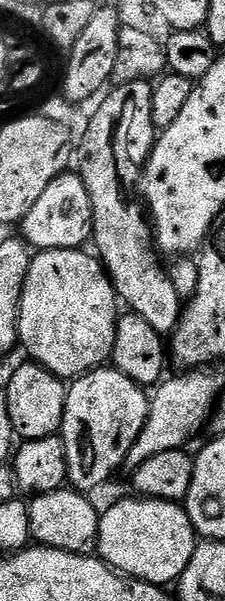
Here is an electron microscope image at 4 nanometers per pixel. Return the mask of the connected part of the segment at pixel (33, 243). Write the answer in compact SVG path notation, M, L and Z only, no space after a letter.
M65 172L56 177L38 196L38 204L26 212L24 221L19 223L19 233L33 251L42 250L74 250L83 247L92 237L92 205L90 192L86 192L86 184L79 173Z

